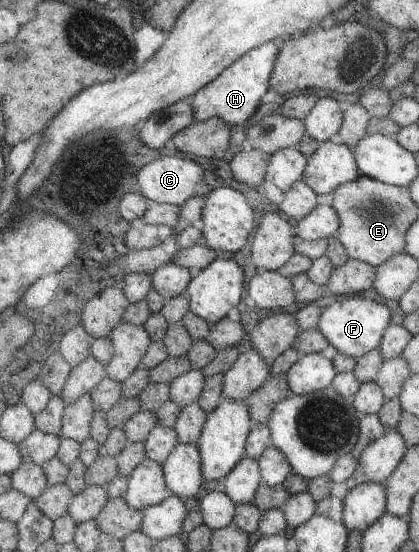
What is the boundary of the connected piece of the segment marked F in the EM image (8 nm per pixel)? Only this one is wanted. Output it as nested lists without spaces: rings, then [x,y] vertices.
[[[348,296],[325,307],[319,314],[316,328],[337,352],[357,359],[378,346],[383,330],[389,325],[389,315],[389,309],[379,302]]]

